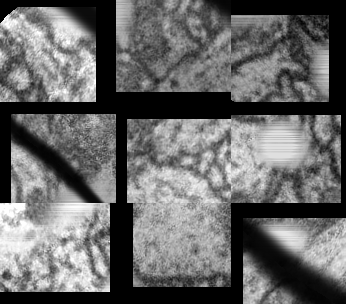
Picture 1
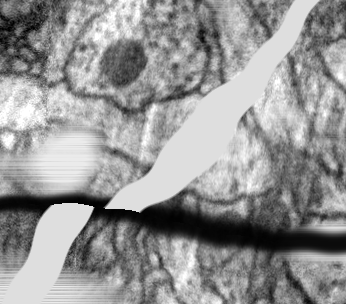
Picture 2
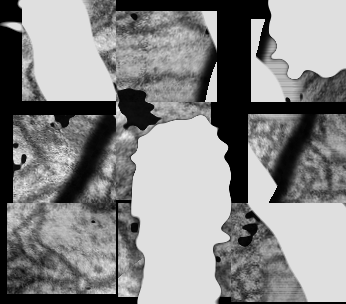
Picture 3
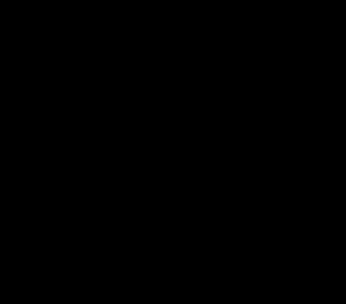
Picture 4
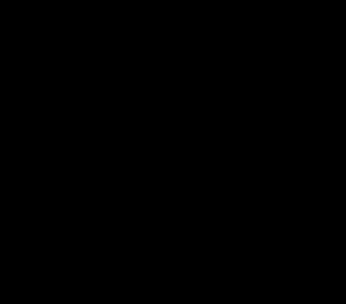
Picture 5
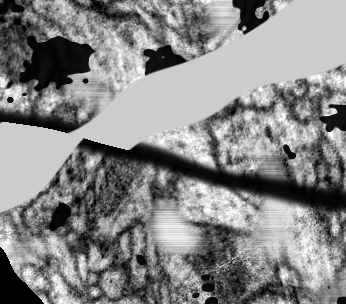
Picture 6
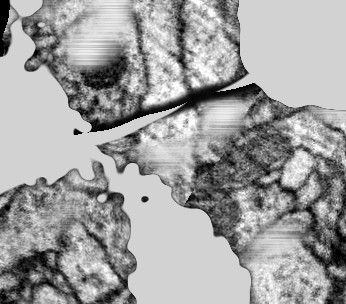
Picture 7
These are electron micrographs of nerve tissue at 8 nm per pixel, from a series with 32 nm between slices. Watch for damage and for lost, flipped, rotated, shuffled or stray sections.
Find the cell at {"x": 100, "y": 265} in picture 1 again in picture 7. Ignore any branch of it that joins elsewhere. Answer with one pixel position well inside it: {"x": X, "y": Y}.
{"x": 40, "y": 42}

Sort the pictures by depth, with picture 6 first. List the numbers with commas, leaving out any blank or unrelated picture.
6, 3, 7, 2, 1

